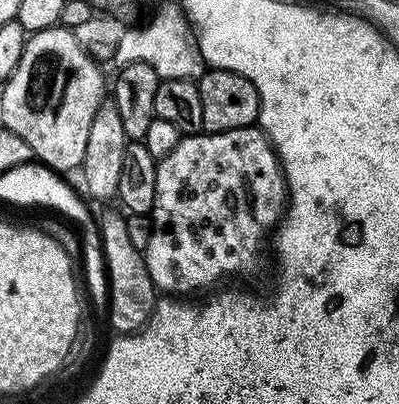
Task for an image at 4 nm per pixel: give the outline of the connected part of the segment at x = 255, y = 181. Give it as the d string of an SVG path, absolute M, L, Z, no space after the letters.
M255 125L244 129L232 129L231 131L221 131L215 135L209 133L199 133L187 135L168 153L168 157L157 160L156 169L156 201L152 212L152 226L150 228L150 240L145 249L146 268L152 277L155 288L159 292L170 297L190 297L193 291L202 291L205 287L217 288L221 279L226 279L229 275L242 275L245 271L250 271L258 263L258 258L262 255L262 239L269 240L272 232L277 228L287 206L288 192L286 190L286 178L282 175L282 164L278 162L278 155L274 152L274 146L270 139L263 133L261 127Z

